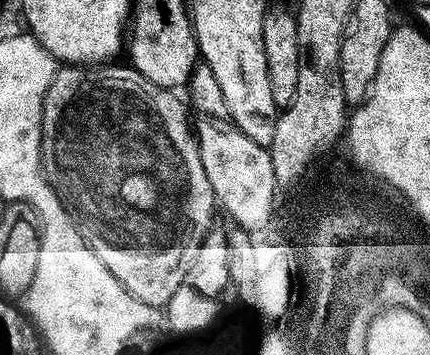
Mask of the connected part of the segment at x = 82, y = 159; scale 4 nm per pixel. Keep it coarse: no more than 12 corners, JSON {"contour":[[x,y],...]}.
{"contour":[[63,64],[42,173],[96,259],[165,307],[216,212],[187,106]]}

